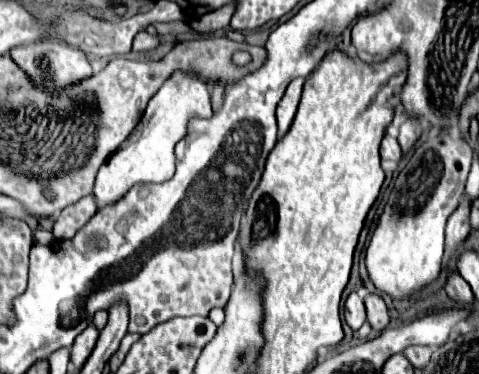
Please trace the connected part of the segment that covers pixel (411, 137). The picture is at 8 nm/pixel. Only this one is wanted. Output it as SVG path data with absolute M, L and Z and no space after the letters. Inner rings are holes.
M406 120L406 122L400 126L398 142L400 142L402 154L406 154L406 152L418 142L418 138L422 136L422 130L424 130L424 126L422 126L422 124L416 124L416 120Z

